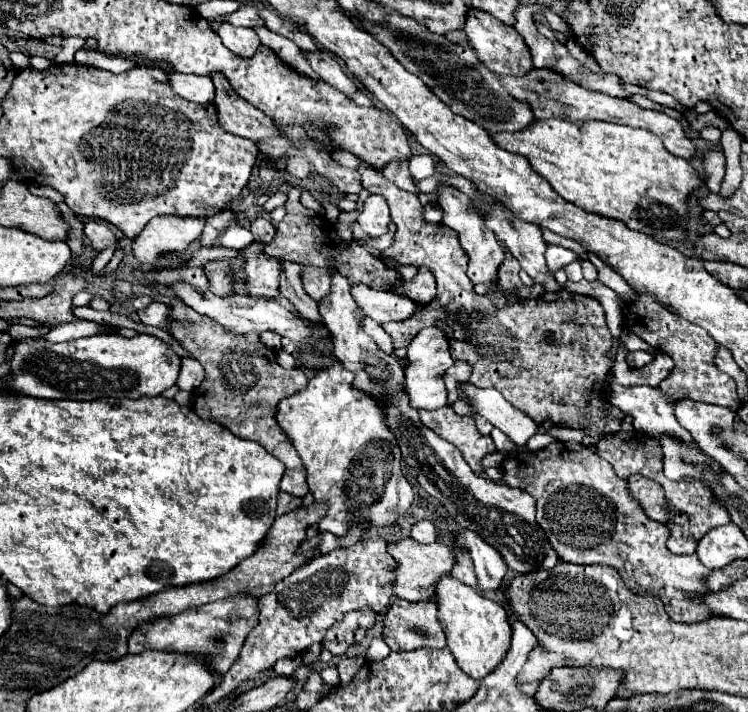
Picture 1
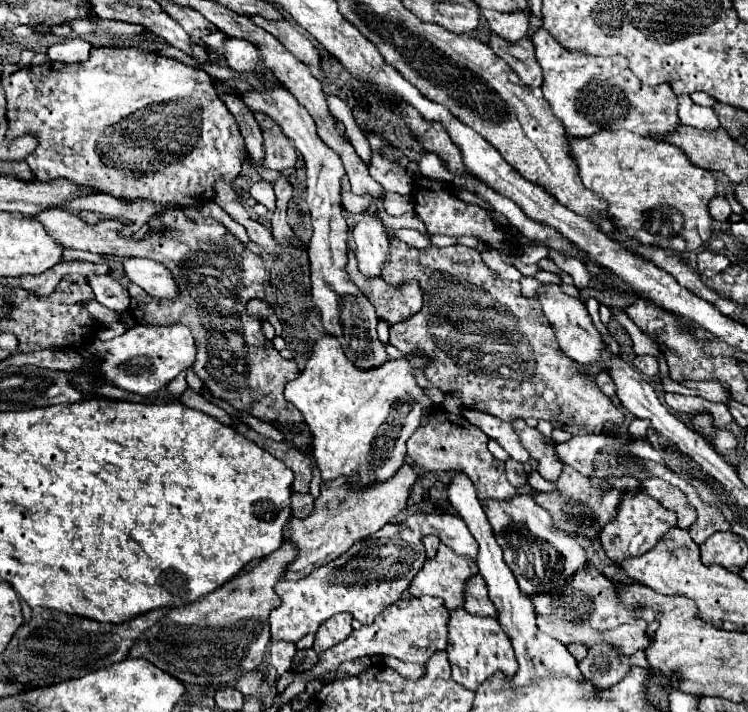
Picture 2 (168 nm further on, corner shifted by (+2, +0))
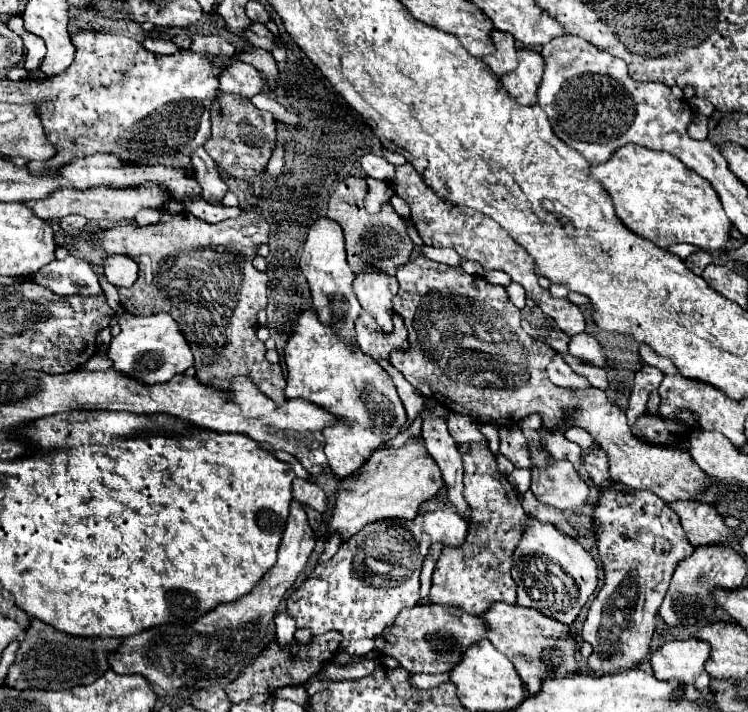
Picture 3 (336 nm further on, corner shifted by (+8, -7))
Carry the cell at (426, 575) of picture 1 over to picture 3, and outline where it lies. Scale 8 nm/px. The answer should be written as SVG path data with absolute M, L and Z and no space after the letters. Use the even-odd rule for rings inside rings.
M472 443L470 453L464 455L464 499L472 509L470 519L468 519L468 537L460 547L444 547L442 549L442 555L434 569L430 601L464 609L472 615L482 615L496 601L502 601L508 605L516 603L516 583L510 575L512 565L514 565L512 553L524 535L524 523L526 523L528 515L520 505L520 497L518 497L516 489L510 485L506 475L498 471L492 451L478 443Z

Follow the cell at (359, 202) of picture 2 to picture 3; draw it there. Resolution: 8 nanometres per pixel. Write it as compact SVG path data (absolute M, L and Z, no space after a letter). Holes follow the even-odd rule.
M346 177L340 181L328 201L328 213L326 217L336 221L344 229L346 237L346 255L348 255L348 265L352 267L354 273L362 273L366 269L376 269L386 275L396 275L396 271L408 263L414 243L408 237L406 225L402 217L392 209L390 203L384 203L380 209L380 215L370 215L364 207L364 197L368 193L366 179L360 177ZM368 241L378 241L380 247L368 245Z

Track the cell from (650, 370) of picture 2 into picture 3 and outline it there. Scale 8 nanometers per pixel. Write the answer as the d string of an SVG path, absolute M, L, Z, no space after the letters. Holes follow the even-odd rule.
M644 367L636 373L636 379L634 379L634 387L630 391L630 405L628 405L628 423L632 425L644 411L646 411L646 401L648 401L648 395L660 387L662 383L662 377L664 373L660 369L654 369L654 367Z

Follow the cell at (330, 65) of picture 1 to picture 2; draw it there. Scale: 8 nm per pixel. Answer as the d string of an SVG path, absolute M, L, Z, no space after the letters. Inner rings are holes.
M254 16L252 18L256 22L256 26L264 28L266 32L270 32L274 38L278 38L300 62L304 62L306 66L322 66L322 56L320 50L304 36L300 34L288 20L280 20L280 22L270 22L264 20L262 16Z

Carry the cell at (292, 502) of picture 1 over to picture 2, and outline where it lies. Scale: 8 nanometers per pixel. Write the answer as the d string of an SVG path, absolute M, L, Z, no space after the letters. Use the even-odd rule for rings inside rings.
M292 494L290 502L292 502L292 516L304 518L308 512L312 512L314 498L310 494Z

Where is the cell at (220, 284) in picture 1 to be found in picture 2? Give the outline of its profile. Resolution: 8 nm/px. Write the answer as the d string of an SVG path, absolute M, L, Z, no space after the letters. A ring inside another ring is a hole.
M50 208L50 212L40 212L34 216L46 232L54 238L54 242L62 244L62 248L88 250L102 257L144 256L156 262L166 264L178 286L180 296L174 300L154 298L138 286L128 286L130 292L130 312L136 324L186 324L196 340L196 362L194 370L204 386L210 390L214 398L228 402L238 412L248 412L250 416L264 420L268 424L280 426L284 436L282 442L274 442L270 438L254 432L246 422L232 416L234 428L270 452L274 458L282 460L294 472L292 492L308 492L312 478L312 460L308 458L310 446L310 430L306 430L304 418L294 404L284 398L284 386L298 378L298 366L294 360L284 360L270 340L264 338L260 330L260 320L250 318L246 314L246 302L252 298L264 298L264 276L266 268L262 258L252 254L246 244L242 244L236 236L232 236L218 220L204 218L200 210L184 210L192 216L198 226L190 232L166 232L144 236L138 244L130 238L120 238L116 232L122 228L118 220L102 220L96 226L82 222L76 214L66 212L64 208Z

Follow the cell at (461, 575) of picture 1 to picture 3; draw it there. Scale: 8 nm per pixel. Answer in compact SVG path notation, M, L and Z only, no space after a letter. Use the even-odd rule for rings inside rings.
M492 603L492 607L482 617L488 627L488 639L500 653L504 653L514 663L528 695L536 695L544 679L562 679L580 673L578 661L574 657L578 645L568 625L546 617L540 611L504 603Z

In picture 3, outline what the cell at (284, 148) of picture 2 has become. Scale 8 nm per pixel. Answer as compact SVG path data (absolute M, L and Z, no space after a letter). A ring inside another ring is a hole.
M220 91L212 101L210 121L212 121L212 135L208 139L208 145L204 145L204 149L216 161L218 167L242 179L260 175L266 169L266 163L272 155L276 141L276 121L272 113L256 109L248 99L240 99L238 95L226 95Z

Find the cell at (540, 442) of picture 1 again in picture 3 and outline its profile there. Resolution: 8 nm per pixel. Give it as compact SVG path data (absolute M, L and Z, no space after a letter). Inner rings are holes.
M571 427L564 433L564 435L569 441L580 445L582 449L588 449L594 445L594 439L586 430L582 428Z

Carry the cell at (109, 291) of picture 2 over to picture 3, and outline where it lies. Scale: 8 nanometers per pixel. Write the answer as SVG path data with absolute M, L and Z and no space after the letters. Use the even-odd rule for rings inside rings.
M68 255L66 259L58 261L54 259L52 263L44 265L36 275L26 277L32 283L38 283L46 287L48 291L68 297L68 295L100 295L100 283L96 273L92 271L92 265Z

